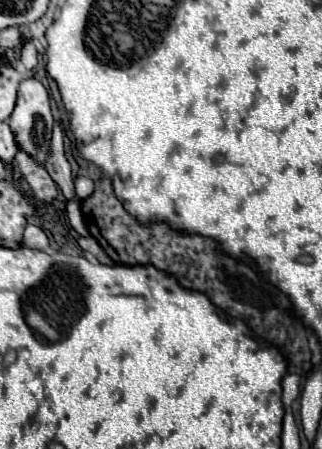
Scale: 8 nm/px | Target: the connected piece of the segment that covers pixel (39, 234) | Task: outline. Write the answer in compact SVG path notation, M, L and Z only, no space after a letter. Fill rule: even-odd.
M26 225L24 229L24 241L22 241L26 247L32 247L32 249L40 249L44 251L48 247L48 237L44 235L44 231L36 225Z

